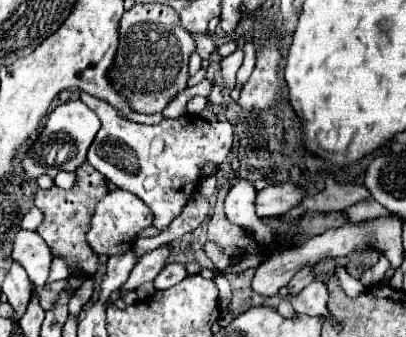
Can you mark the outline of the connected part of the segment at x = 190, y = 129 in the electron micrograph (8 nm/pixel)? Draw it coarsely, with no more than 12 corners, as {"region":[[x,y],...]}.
{"region":[[87,92],[87,164],[141,198],[153,226],[183,212],[233,126],[183,114],[147,126]]}

